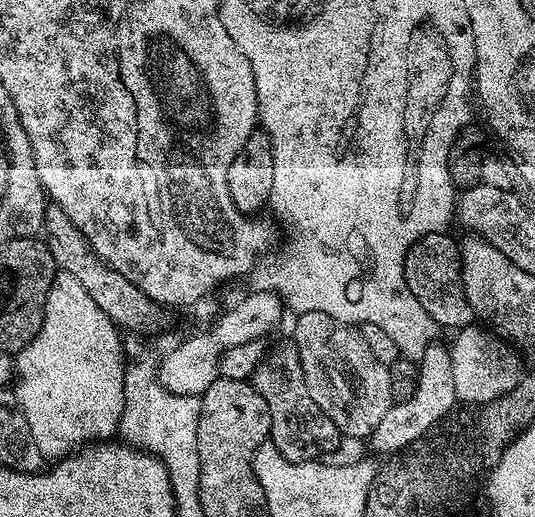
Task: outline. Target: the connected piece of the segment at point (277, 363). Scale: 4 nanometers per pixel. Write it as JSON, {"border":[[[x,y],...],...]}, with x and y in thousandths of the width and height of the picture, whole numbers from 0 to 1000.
{"border":[[[551,660],[531,662],[516,679],[495,683],[493,694],[471,721],[473,747],[497,774],[505,789],[505,853],[508,861],[544,894],[587,894],[604,888],[634,855],[639,855],[636,830],[587,781],[579,750],[572,750],[572,731]]]}

